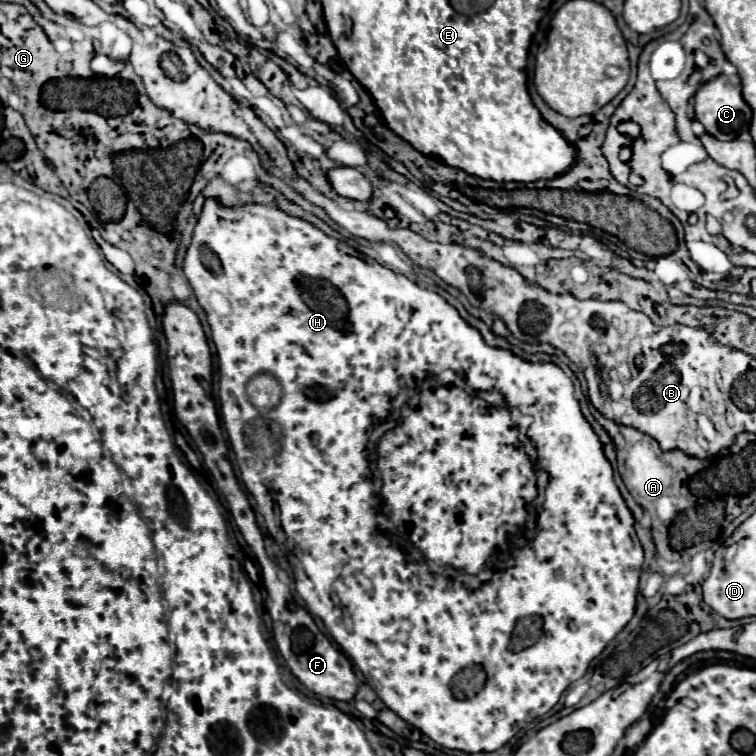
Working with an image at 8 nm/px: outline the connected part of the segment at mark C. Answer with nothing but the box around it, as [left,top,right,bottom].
[694,74,752,140]

